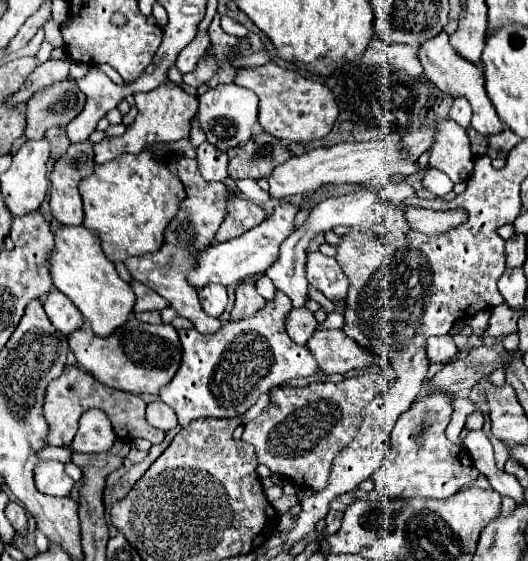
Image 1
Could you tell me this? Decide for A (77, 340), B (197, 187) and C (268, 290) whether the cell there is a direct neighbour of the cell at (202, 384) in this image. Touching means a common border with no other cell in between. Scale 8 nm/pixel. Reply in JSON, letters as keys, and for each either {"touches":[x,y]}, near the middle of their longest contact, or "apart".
{"A":{"touches":[180,362]},"B":{"touches":[207,333]},"C":{"touches":[274,296]}}

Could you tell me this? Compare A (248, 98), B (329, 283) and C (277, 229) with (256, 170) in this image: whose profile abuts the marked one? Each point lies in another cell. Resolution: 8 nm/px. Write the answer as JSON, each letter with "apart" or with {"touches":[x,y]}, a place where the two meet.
{"A":{"touches":[239,144]},"B":"apart","C":"apart"}

